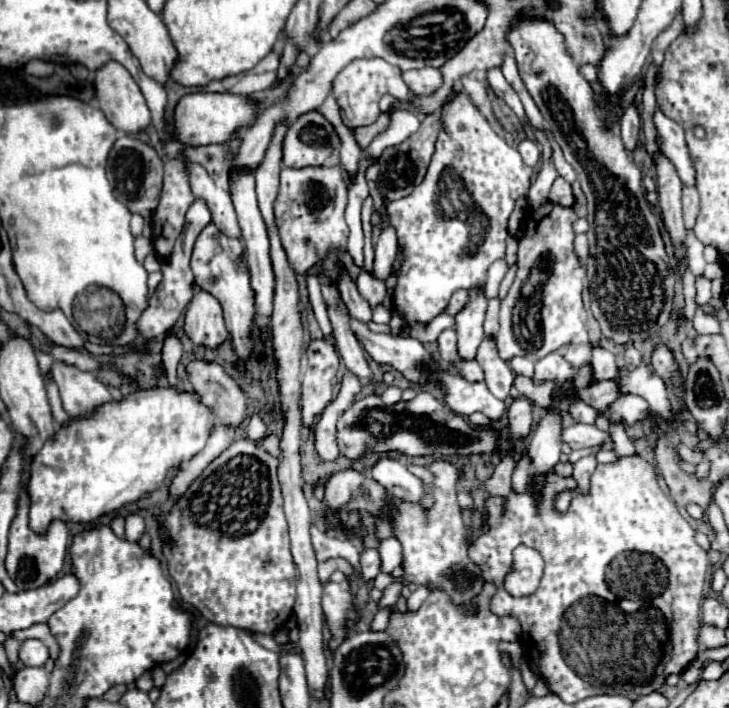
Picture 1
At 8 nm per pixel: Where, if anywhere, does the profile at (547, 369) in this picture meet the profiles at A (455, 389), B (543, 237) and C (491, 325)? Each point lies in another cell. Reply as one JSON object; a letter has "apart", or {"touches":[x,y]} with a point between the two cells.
{"A":"apart","B":{"touches":[547,354]},"C":"apart"}

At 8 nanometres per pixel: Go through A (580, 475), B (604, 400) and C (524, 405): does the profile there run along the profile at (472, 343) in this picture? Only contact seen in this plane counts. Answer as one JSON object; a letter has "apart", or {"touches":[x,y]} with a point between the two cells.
{"A":"apart","B":"apart","C":"apart"}

